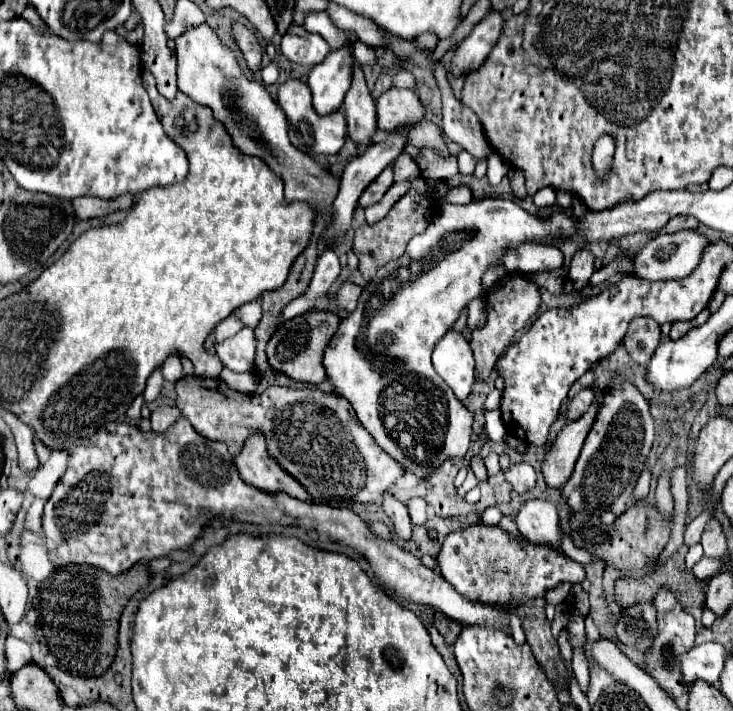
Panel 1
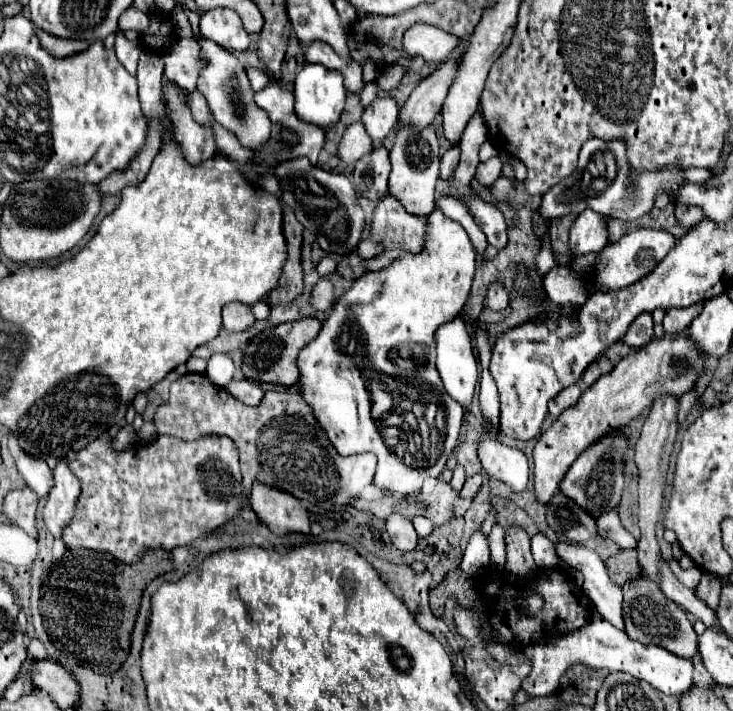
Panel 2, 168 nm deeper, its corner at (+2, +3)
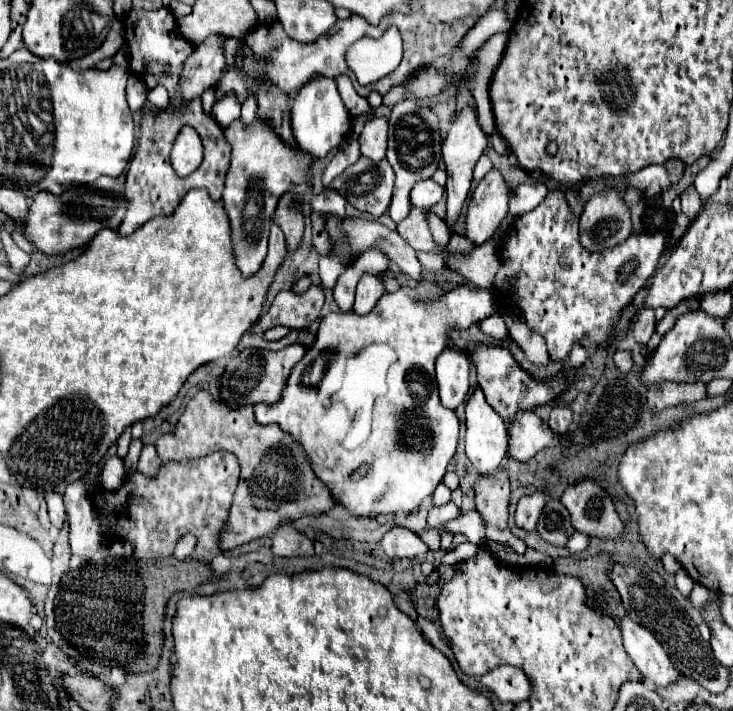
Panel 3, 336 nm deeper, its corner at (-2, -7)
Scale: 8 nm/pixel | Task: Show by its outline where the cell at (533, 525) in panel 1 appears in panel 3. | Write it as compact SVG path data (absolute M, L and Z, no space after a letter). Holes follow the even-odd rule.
M629 617L621 619L619 627L623 631L627 655L639 667L639 671L643 671L645 681L653 683L655 687L665 687L681 677L681 673L671 663L669 655L665 653L663 645L647 627L637 625Z

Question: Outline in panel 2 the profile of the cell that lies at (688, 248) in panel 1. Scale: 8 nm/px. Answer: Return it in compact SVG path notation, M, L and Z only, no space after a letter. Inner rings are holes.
M637 229L637 231L627 233L625 237L619 239L619 243L613 243L613 245L605 247L601 253L597 253L597 263L595 263L595 271L593 271L595 289L601 289L601 285L603 285L603 289L609 289L609 291L629 287L631 283L649 275L675 245L677 245L677 237L669 231Z

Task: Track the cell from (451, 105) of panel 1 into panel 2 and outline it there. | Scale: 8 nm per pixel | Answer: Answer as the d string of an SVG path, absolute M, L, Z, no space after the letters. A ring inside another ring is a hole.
M415 23L403 33L403 51L423 55L427 63L441 63L457 47L459 39L427 23Z

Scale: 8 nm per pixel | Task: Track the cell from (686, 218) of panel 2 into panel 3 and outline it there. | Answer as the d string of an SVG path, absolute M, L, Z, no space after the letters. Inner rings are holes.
M687 187L683 193L681 193L681 207L683 207L683 213L689 217L689 219L695 219L695 215L699 213L701 209L701 199L699 199L699 193L695 191L695 187Z

